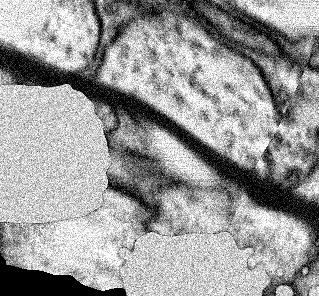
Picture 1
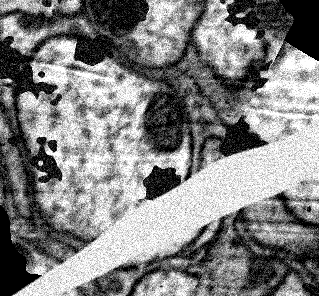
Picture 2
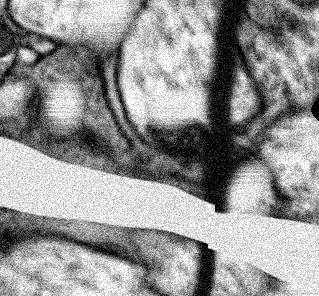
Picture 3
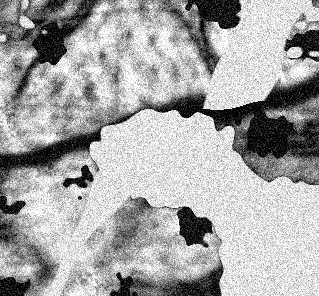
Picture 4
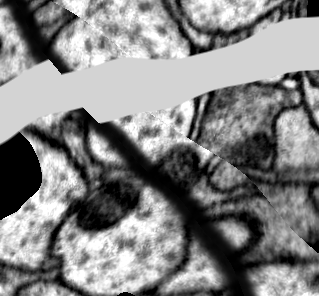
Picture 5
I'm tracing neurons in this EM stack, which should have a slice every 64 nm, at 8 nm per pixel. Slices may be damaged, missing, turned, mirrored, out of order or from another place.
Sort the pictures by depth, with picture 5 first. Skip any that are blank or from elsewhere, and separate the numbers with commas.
5, 4, 3, 2, 1

